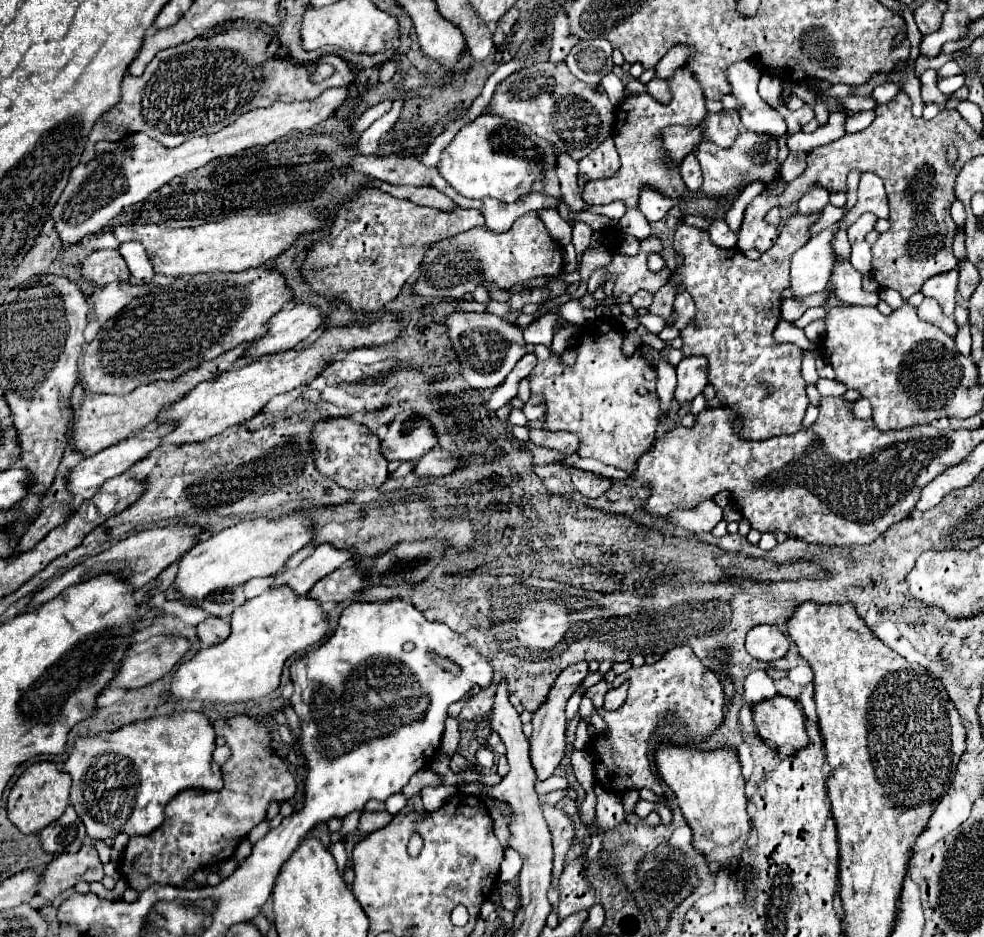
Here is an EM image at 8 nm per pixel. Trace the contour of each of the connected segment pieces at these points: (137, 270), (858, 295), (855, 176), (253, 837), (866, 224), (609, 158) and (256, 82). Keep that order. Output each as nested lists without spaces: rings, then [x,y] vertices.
[[[121,242],[119,252],[125,258],[125,262],[127,262],[127,266],[129,266],[129,270],[137,282],[149,282],[151,280],[153,268],[151,268],[151,262],[147,258],[145,248],[139,242]]]
[[[835,260],[831,284],[833,284],[835,298],[843,304],[863,304],[863,306],[879,304],[877,292],[865,292],[861,288],[861,274],[851,266],[851,262]]]
[[[857,170],[850,172],[848,175],[848,178],[847,178],[848,200],[847,200],[847,204],[845,204],[845,208],[852,208],[853,204],[856,204],[856,201],[857,201],[856,194],[857,194],[858,184],[859,184],[861,175],[862,175],[862,172]]]
[[[264,818],[257,826],[255,826],[247,835],[247,840],[251,844],[255,844],[258,840],[263,838],[270,830],[269,821]]]
[[[863,214],[855,224],[851,224],[849,226],[849,242],[861,242],[861,240],[865,240],[865,236],[875,228],[875,224],[877,224],[877,216],[873,216],[873,214]]]
[[[611,136],[597,150],[593,150],[579,162],[579,172],[585,174],[589,180],[609,178],[617,172],[617,168],[619,168],[619,154],[615,150]]]
[[[251,24],[239,28],[227,28],[211,36],[197,36],[187,44],[161,50],[145,68],[143,76],[133,78],[125,74],[121,102],[103,114],[93,132],[89,134],[87,148],[81,162],[95,158],[95,144],[99,140],[123,140],[129,134],[145,132],[149,138],[163,146],[177,146],[189,140],[189,136],[205,136],[219,132],[237,116],[251,112],[253,108],[265,108],[273,102],[297,102],[313,100],[325,88],[343,86],[353,82],[359,72],[349,62],[331,54],[329,62],[339,68],[333,78],[313,84],[309,74],[315,64],[297,64],[285,58],[267,56],[271,36]]]

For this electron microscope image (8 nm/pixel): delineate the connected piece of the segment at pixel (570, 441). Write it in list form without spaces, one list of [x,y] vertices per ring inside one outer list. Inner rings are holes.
[[[529,428],[531,432],[531,442],[537,446],[545,446],[545,448],[555,448],[559,452],[579,452],[579,438],[573,432],[545,432],[545,430],[537,430],[537,428]]]

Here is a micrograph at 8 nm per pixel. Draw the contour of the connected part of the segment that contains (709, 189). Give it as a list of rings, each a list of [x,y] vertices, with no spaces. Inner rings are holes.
[[[741,132],[735,140],[733,148],[719,148],[717,144],[703,140],[703,144],[695,150],[700,162],[703,182],[700,190],[707,198],[737,198],[737,194],[753,180],[765,178],[767,188],[779,182],[779,168],[777,168],[777,140],[771,136],[761,136],[753,132]]]

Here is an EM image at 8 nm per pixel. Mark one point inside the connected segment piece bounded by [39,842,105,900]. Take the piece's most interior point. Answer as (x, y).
(65, 871)

